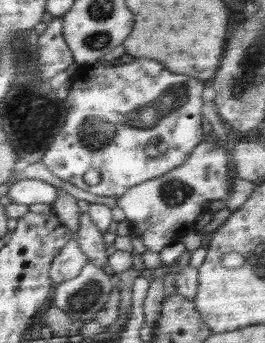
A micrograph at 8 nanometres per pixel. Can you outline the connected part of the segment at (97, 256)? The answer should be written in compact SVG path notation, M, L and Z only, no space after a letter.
M80 211L78 230L76 239L80 244L81 250L87 255L88 262L98 267L107 266L108 256L105 252L106 244L102 239L102 232L93 224L90 214Z

